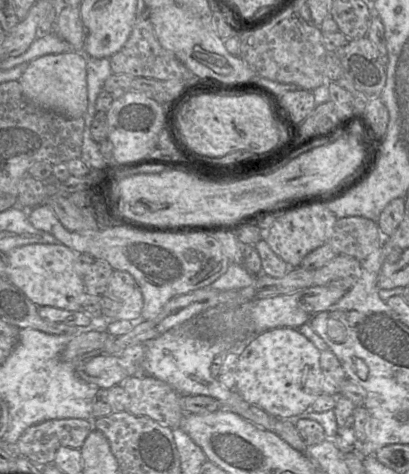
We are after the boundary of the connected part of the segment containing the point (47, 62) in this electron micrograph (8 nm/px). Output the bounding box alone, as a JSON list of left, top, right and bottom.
[20,52,87,118]

